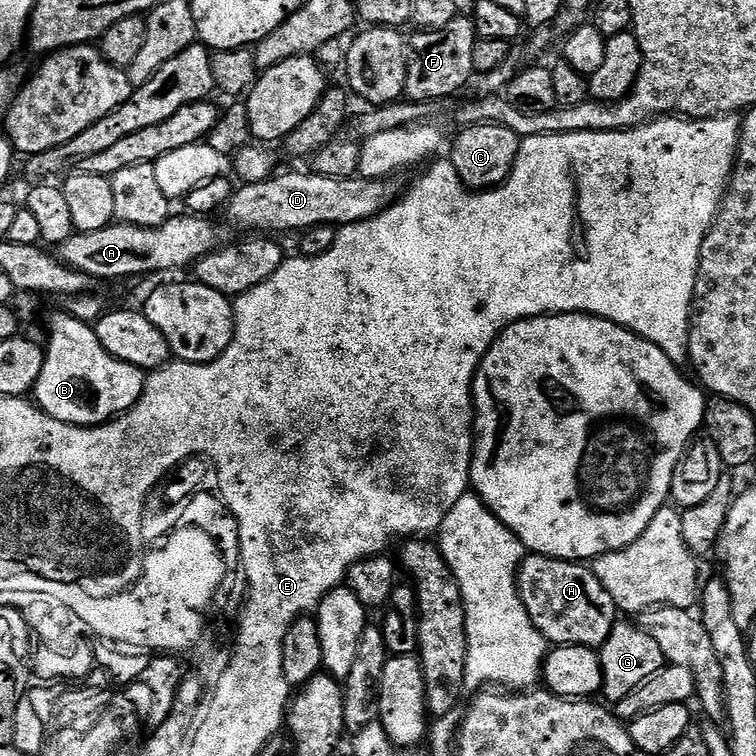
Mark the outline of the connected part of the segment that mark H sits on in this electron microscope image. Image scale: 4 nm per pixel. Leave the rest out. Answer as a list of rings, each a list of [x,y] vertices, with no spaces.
[[[528,554],[520,564],[518,581],[520,601],[524,603],[524,609],[530,614],[534,626],[544,635],[549,645],[577,644],[599,649],[606,638],[610,638],[610,630],[618,622],[618,609],[614,598],[606,594],[606,586],[598,582],[587,563]]]

